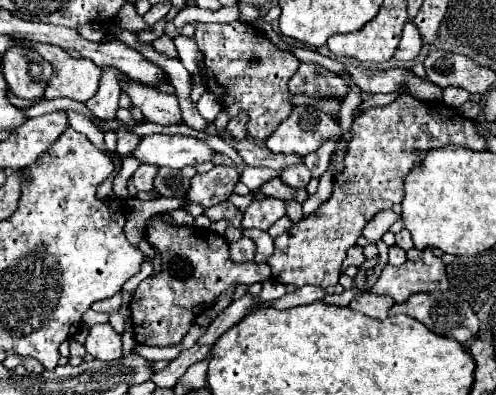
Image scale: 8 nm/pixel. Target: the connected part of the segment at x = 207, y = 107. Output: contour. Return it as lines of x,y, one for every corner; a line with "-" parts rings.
205,91
197,102
197,109
203,118
209,122
213,122
220,110
222,110
222,106
214,94

